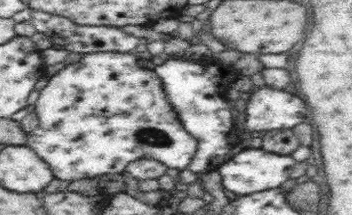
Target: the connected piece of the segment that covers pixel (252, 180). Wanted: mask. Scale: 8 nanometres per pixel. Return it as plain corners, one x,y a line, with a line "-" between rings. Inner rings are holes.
244,150
226,164
217,163
224,188
237,196
278,188
290,179
294,160
290,155
264,150

